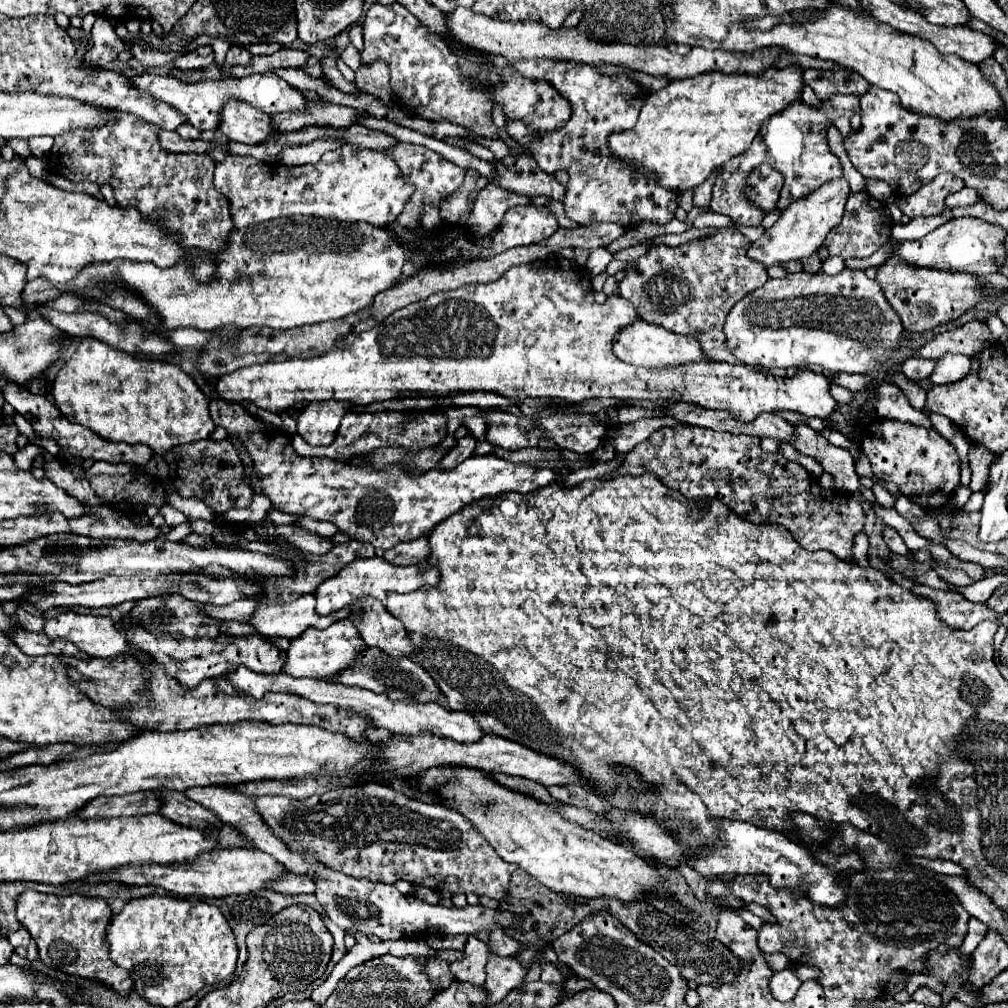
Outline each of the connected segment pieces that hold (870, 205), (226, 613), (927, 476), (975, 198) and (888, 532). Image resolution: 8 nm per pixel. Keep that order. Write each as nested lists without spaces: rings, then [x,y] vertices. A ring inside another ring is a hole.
[[[850,193],[846,201],[846,211],[842,221],[828,233],[824,245],[828,247],[830,255],[840,255],[844,259],[848,257],[870,257],[880,247],[884,247],[890,241],[890,229],[892,221],[886,213],[886,207],[882,201],[870,197],[868,193]]]
[[[244,599],[244,601],[234,601],[226,607],[214,607],[214,605],[206,605],[206,611],[214,617],[222,617],[222,621],[238,621],[238,623],[250,623],[252,615],[256,611],[258,603],[252,599]]]
[[[876,417],[860,433],[860,447],[872,463],[874,477],[896,483],[902,495],[922,507],[944,505],[960,483],[960,457],[952,443],[936,429],[928,431],[910,423]]]
[[[964,187],[962,191],[958,193],[950,193],[946,197],[946,207],[954,209],[954,207],[968,207],[968,205],[974,205],[974,203],[980,203],[982,197],[976,189],[970,189],[970,187]]]
[[[884,527],[884,531],[882,531],[882,537],[884,537],[884,543],[886,543],[886,547],[892,551],[892,553],[896,553],[896,555],[908,555],[910,551],[908,551],[908,547],[904,545],[904,541],[902,541],[902,537],[898,535],[898,531],[894,529],[894,527]]]

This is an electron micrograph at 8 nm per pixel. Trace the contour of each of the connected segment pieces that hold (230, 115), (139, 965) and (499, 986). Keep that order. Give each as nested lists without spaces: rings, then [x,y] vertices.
[[[228,99],[220,113],[220,127],[218,127],[228,139],[238,143],[262,143],[276,135],[276,131],[270,125],[270,115],[262,113],[260,109],[238,101]]]
[[[148,895],[132,899],[106,929],[110,957],[132,973],[134,991],[152,1005],[176,1007],[200,989],[226,981],[238,959],[234,933],[218,907],[200,899]]]
[[[490,953],[486,963],[484,989],[490,993],[488,1003],[500,1003],[512,989],[526,981],[530,967],[524,967],[516,957],[498,957]]]

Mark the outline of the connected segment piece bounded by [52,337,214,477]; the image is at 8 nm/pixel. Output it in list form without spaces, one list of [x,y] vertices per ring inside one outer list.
[[[92,337],[82,339],[66,359],[54,379],[52,395],[56,407],[72,423],[88,427],[102,439],[148,445],[164,477],[168,477],[168,467],[162,461],[164,451],[180,443],[208,439],[214,431],[208,413],[210,401],[188,373],[168,361],[122,353]]]

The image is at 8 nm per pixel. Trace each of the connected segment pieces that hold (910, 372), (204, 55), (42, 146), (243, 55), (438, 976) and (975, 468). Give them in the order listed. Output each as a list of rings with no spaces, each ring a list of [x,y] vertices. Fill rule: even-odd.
[[[910,357],[902,363],[902,373],[908,379],[926,379],[930,377],[932,369],[934,369],[934,361],[922,359],[922,357]]]
[[[210,45],[206,47],[200,47],[196,51],[190,51],[182,57],[176,57],[172,63],[176,69],[182,69],[182,71],[188,71],[188,69],[206,69],[208,65],[214,63],[214,51],[210,49]]]
[[[32,137],[32,139],[28,139],[28,145],[36,157],[44,157],[50,151],[50,147],[54,145],[54,139],[52,137]]]
[[[232,47],[228,53],[226,53],[226,61],[230,65],[248,65],[252,61],[252,55],[242,49],[242,47]]]
[[[432,957],[432,961],[428,961],[428,965],[426,965],[426,973],[430,973],[430,981],[434,981],[434,985],[438,985],[438,989],[446,989],[454,981],[448,961],[444,961],[444,959]]]
[[[982,445],[970,447],[970,467],[972,467],[972,491],[982,491],[988,481],[988,467],[994,462],[996,455]]]

